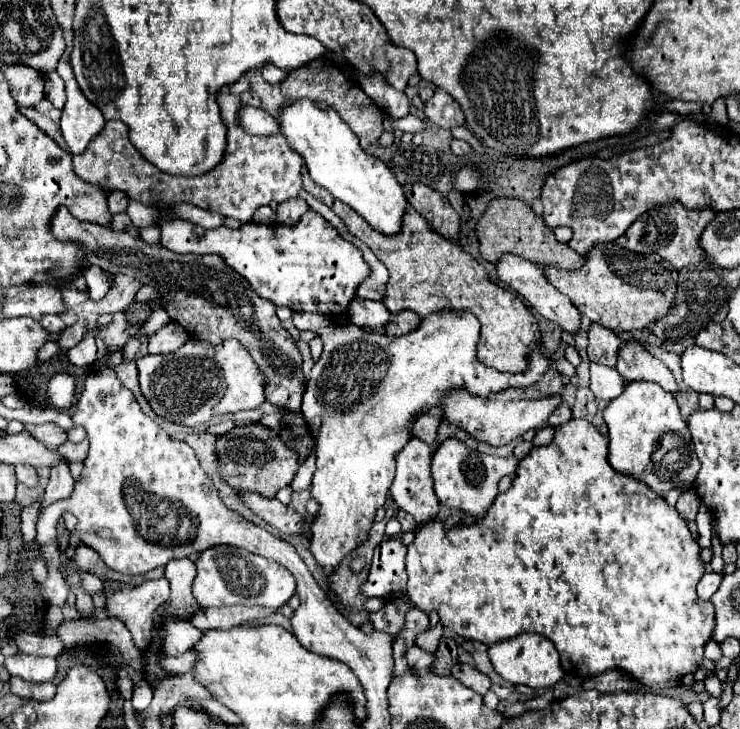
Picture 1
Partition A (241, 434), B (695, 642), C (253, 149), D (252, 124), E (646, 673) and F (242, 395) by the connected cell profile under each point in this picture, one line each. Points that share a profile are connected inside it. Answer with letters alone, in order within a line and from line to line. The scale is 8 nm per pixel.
A
B E
C
D
F

